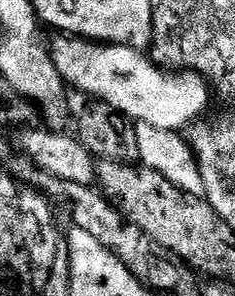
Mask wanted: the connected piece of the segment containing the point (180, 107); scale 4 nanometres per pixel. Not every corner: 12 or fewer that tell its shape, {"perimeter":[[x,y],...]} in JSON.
{"perimeter":[[74,35],[49,48],[64,85],[134,122],[183,131],[212,90],[146,52]]}

